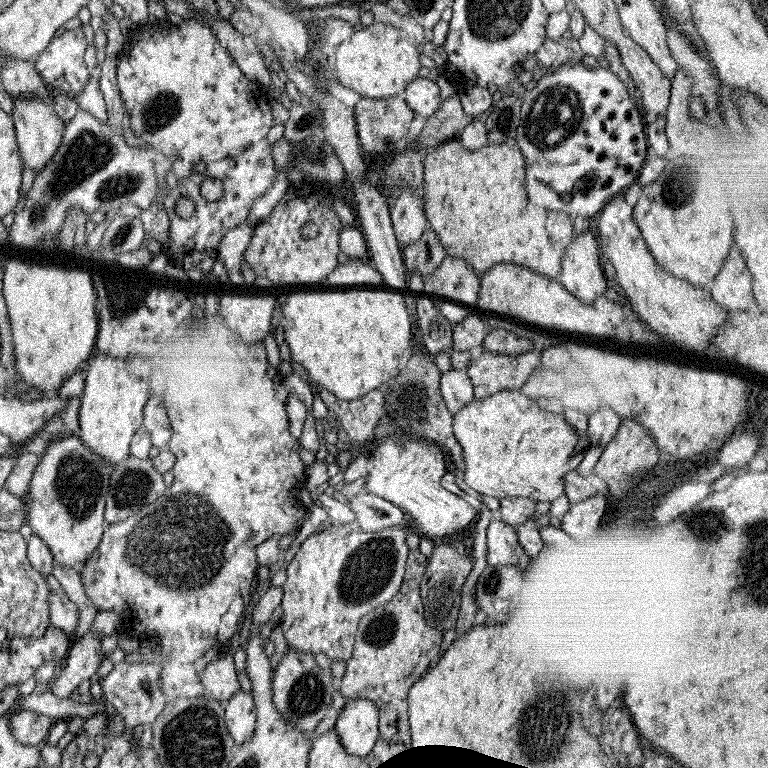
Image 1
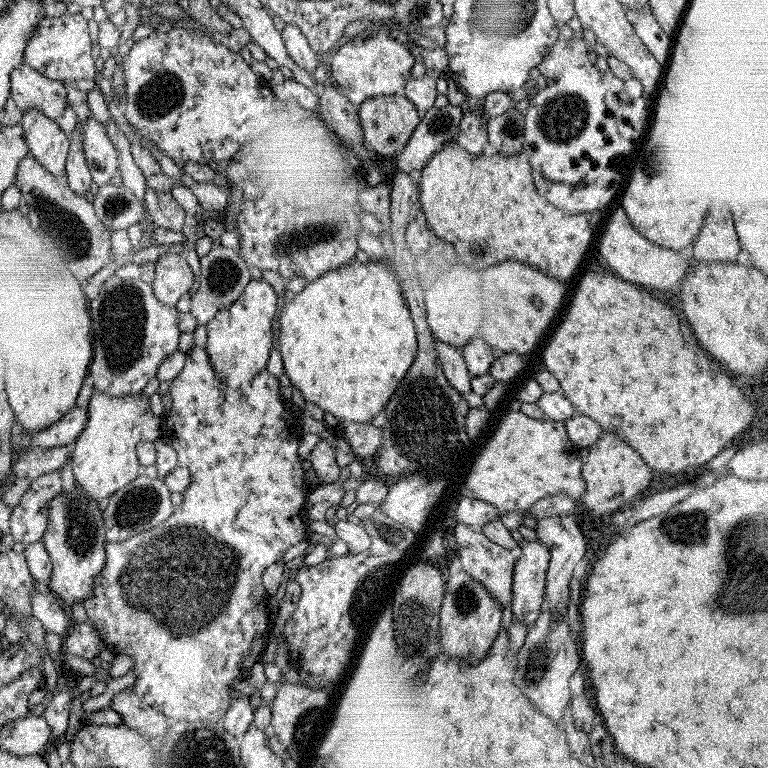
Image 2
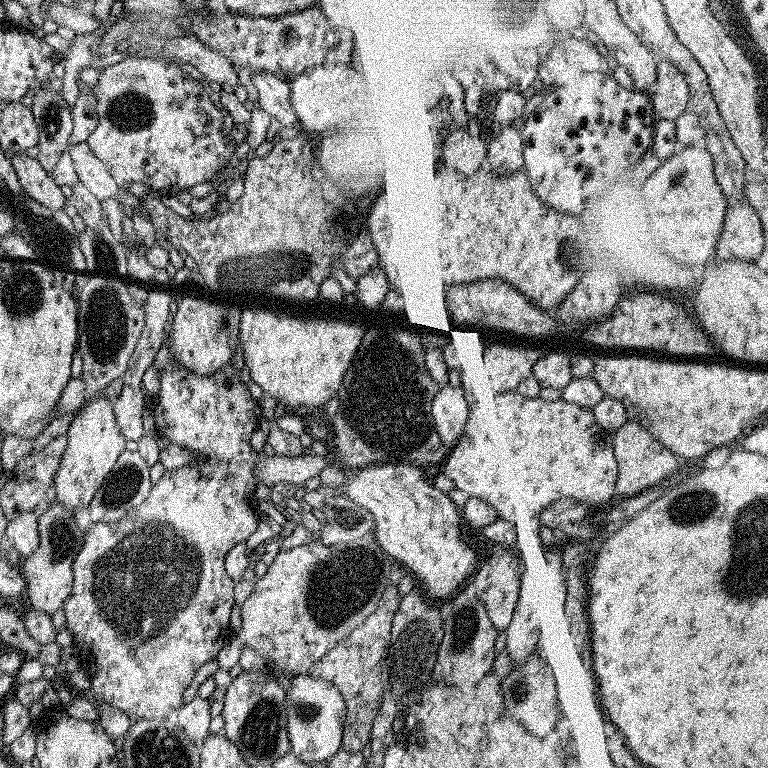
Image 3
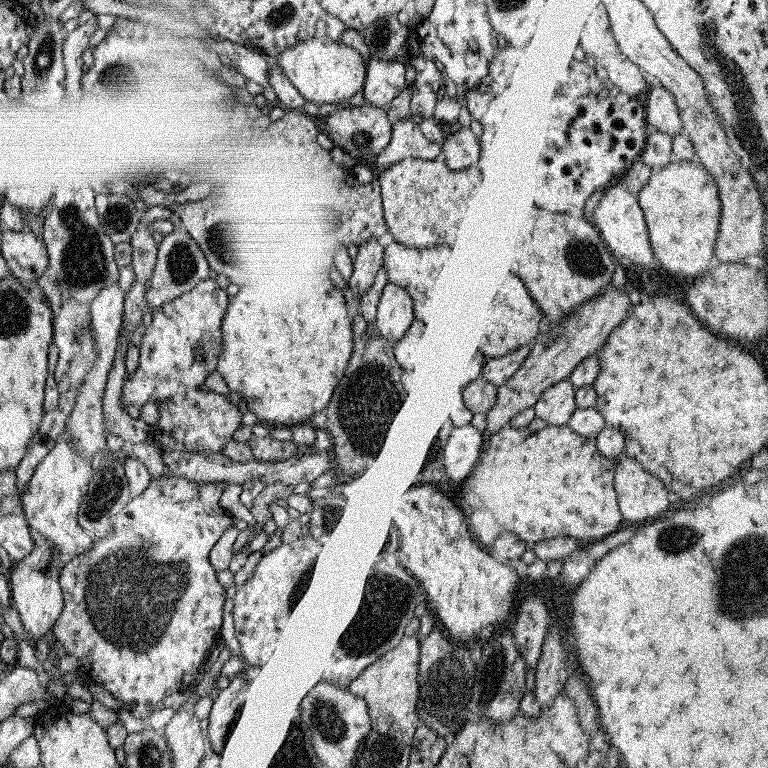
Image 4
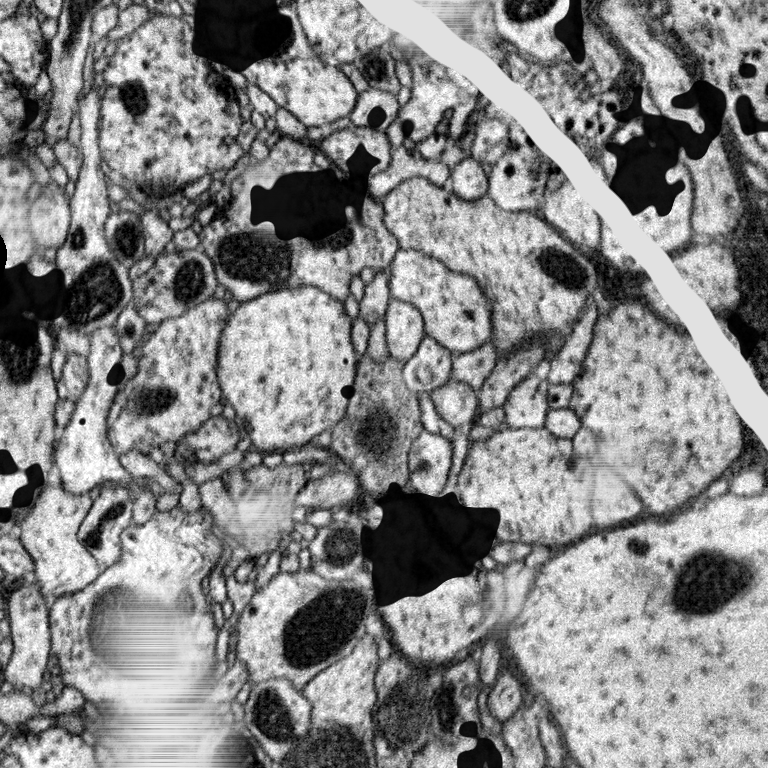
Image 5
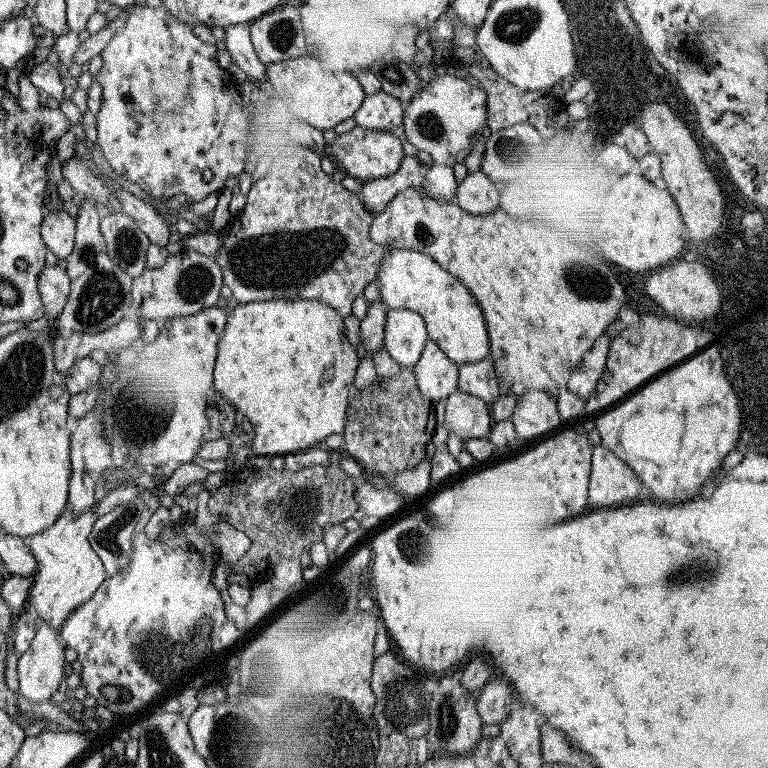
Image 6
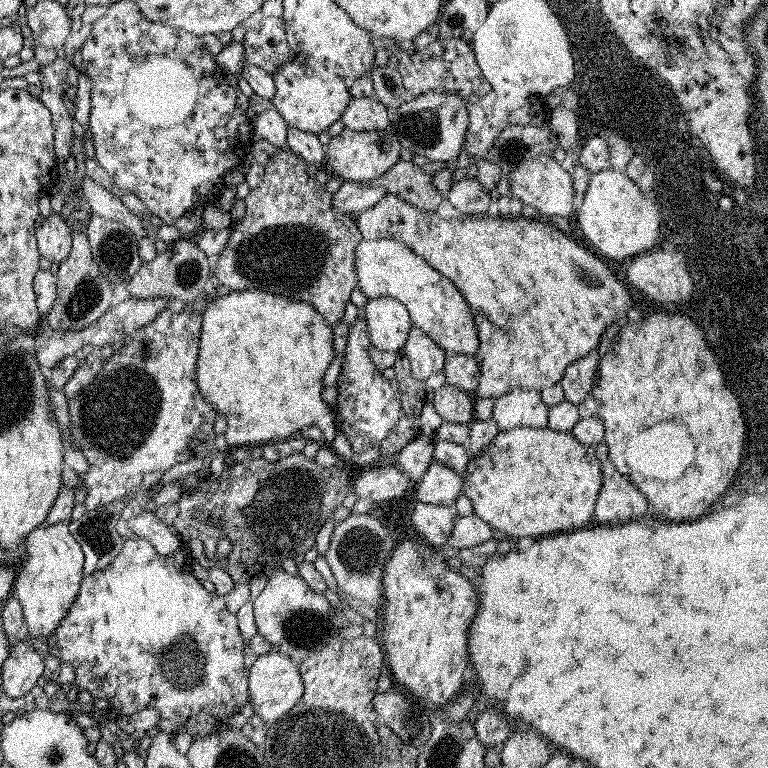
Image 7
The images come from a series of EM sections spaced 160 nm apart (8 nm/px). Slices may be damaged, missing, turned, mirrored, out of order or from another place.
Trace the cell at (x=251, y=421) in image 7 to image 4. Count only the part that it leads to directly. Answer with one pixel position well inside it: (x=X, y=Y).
(x=289, y=338)

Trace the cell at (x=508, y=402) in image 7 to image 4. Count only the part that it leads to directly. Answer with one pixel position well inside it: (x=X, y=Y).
(x=558, y=404)

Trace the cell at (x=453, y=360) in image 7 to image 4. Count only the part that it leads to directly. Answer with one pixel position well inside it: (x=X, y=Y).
(x=499, y=371)

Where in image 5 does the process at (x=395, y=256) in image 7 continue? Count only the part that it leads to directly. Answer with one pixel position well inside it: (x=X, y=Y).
(x=455, y=311)

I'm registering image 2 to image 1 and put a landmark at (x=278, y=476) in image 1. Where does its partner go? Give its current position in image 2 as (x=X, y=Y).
(x=291, y=496)

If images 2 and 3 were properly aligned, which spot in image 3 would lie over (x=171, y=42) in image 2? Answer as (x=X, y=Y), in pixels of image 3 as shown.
(x=143, y=60)

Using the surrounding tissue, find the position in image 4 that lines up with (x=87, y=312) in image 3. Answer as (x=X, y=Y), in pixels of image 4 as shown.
(x=66, y=314)

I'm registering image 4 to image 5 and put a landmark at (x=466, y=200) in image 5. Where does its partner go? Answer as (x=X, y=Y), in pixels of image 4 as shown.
(x=453, y=184)

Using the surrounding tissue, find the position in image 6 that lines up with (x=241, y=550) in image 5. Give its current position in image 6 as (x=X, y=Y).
(x=266, y=549)

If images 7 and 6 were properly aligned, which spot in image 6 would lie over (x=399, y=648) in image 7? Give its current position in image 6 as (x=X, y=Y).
(x=390, y=635)

